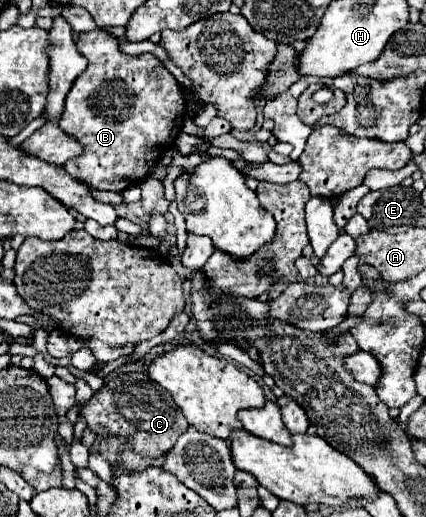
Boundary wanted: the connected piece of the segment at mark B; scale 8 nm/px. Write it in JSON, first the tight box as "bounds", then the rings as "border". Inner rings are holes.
{"bounds":[58,28,186,192],"border":[[[100,28],[82,34],[76,48],[88,60],[88,68],[66,96],[66,110],[58,126],[78,140],[84,152],[76,160],[68,160],[64,170],[94,190],[124,192],[150,176],[154,164],[182,132],[186,116],[182,90],[156,56],[122,54],[118,40]]]}

